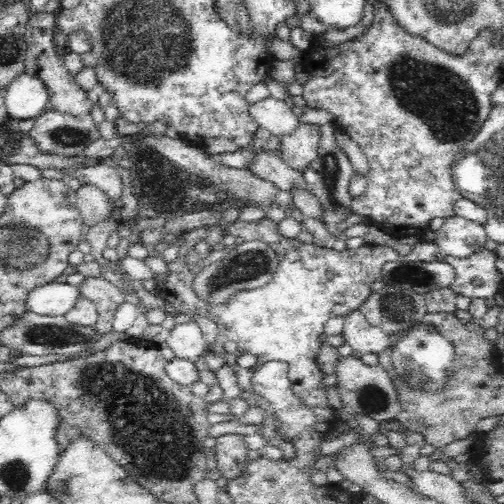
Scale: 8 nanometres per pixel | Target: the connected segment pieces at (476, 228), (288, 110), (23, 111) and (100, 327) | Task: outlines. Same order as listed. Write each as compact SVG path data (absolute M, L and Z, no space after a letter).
M450 216L435 232L434 242L446 255L468 258L484 249L488 240L485 228L460 216Z
M270 96L250 105L248 112L261 128L280 139L290 136L300 126L300 122L292 112L292 104L286 100Z
M26 72L14 77L4 90L4 98L9 120L14 122L40 116L49 99L47 85Z
M103 277L85 278L79 289L81 296L89 298L96 305L99 317L94 329L98 333L110 332L116 309L125 301L124 293Z

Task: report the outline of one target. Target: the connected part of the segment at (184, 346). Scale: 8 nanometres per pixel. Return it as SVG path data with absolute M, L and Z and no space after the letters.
M194 321L176 323L170 331L166 345L169 345L180 359L197 361L205 351L203 332L199 324Z

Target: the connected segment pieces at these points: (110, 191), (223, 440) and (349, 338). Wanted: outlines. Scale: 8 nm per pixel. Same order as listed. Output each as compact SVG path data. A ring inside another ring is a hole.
M106 161L88 168L74 170L72 178L76 178L82 186L88 186L102 190L111 200L120 200L122 196L123 183L117 174L116 168Z
M224 434L217 437L215 444L216 469L221 472L221 476L227 480L232 480L232 478L236 478L244 473L245 465L250 461L248 451L249 449L246 447L246 443L244 443L244 434Z
M354 310L345 316L343 336L357 355L365 353L380 354L388 345L390 339L381 328L372 326L362 311Z

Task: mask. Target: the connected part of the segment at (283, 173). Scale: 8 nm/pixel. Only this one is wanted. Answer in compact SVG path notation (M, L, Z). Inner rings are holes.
M279 151L258 152L248 169L254 176L272 182L279 190L288 192L290 190L306 190L314 196L314 193L308 189L308 185L304 183L302 171L288 167Z

